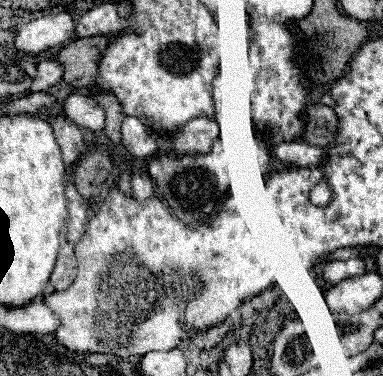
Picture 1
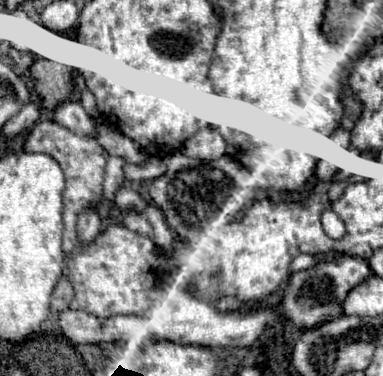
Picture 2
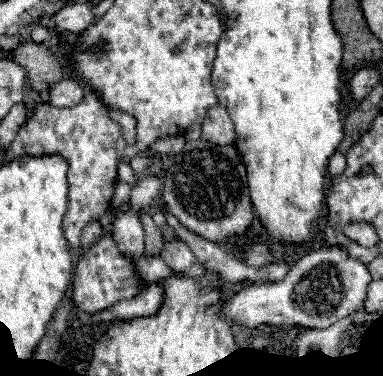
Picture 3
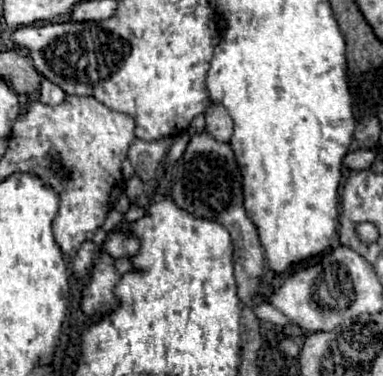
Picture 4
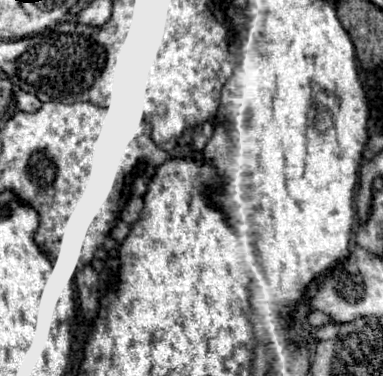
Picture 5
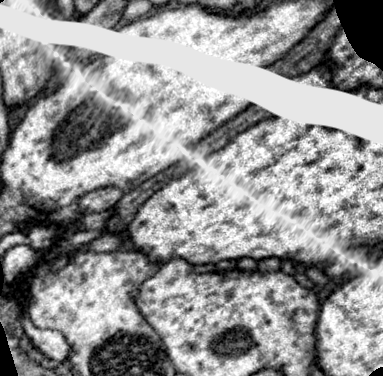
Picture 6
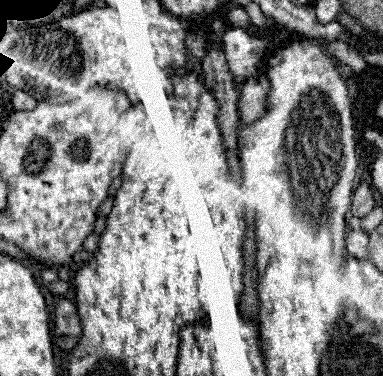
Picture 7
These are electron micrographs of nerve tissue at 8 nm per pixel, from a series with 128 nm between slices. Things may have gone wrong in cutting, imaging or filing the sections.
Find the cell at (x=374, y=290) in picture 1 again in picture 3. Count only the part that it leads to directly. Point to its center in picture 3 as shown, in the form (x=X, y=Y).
(x=382, y=295)

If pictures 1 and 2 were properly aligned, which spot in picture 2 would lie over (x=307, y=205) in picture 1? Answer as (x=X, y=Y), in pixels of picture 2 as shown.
(x=298, y=207)

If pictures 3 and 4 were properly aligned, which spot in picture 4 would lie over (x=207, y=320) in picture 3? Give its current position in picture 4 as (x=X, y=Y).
(x=212, y=318)

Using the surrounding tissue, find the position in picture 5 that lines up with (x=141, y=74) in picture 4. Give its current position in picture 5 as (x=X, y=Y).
(x=152, y=85)

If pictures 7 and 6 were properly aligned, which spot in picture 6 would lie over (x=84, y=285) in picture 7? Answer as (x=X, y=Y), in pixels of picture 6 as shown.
(x=319, y=259)

